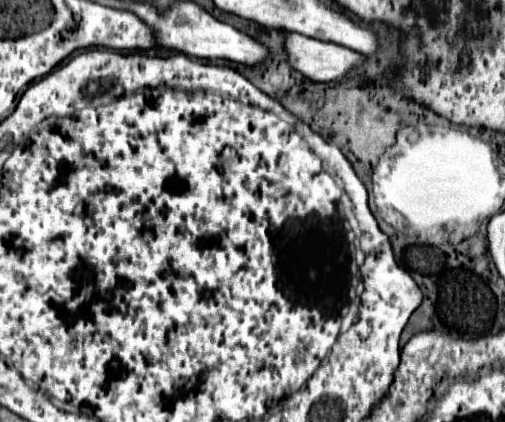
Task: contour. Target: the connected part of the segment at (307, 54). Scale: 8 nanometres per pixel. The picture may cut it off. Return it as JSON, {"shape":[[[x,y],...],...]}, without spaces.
{"shape":[[[287,32],[285,36],[287,62],[313,82],[333,82],[345,76],[353,66],[363,62],[363,56],[333,42],[321,42],[303,34]]]}

